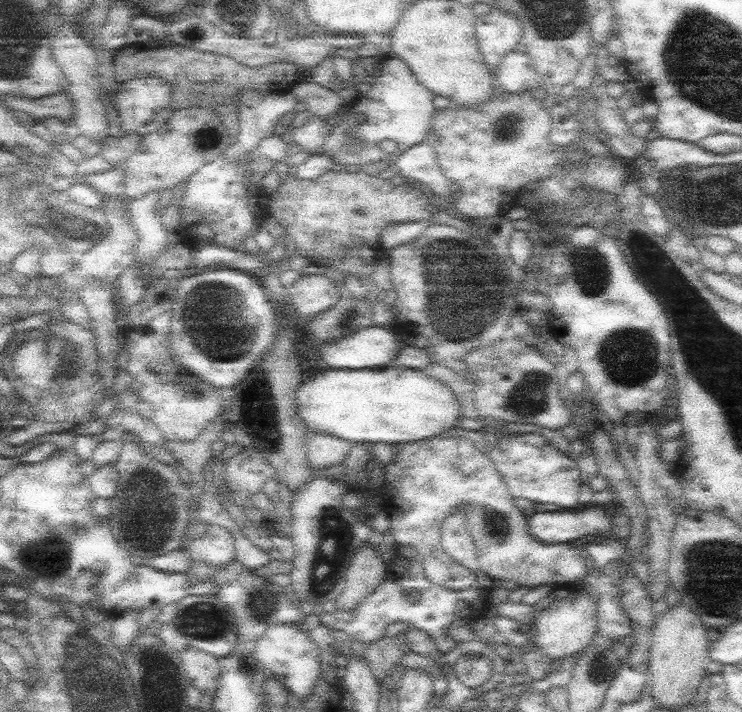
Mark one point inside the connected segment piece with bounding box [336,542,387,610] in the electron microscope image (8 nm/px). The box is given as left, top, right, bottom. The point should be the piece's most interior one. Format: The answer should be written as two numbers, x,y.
367,570

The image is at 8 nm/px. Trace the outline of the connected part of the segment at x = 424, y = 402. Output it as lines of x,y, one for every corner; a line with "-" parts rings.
388,368
388,370
326,370
322,374
316,374
312,378
304,379
304,382
300,384
300,387
296,389
294,393
294,402
296,402
296,414
306,422
307,432
332,434
334,437
348,440
352,444
358,443
388,443
394,445
416,443
424,441
425,439
432,437
442,437
442,433
449,431
451,428
458,426
458,420
464,416
462,414
462,406
460,402
456,400
456,396
452,394
452,390
445,386
440,380
433,378
427,370
412,369
412,368

